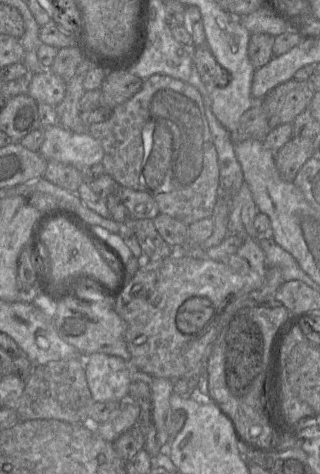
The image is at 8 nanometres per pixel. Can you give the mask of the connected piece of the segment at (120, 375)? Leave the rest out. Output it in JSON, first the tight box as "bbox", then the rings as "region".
{"bbox":[83,353,132,402],"region":[[[104,353],[83,356],[91,395],[95,402],[120,402],[129,395],[132,367],[123,358]]]}

